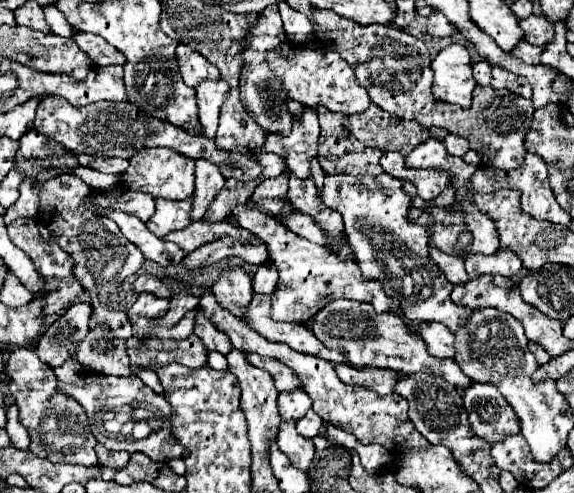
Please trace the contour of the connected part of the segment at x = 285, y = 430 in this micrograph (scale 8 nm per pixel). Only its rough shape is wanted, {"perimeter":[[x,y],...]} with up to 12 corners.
{"perimeter":[[281,420],[277,446],[307,472],[315,446],[299,436],[293,420]]}

